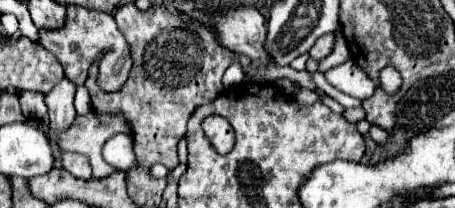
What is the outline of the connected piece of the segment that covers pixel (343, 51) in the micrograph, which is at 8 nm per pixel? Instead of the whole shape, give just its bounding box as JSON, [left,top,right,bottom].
[317,31,349,71]

